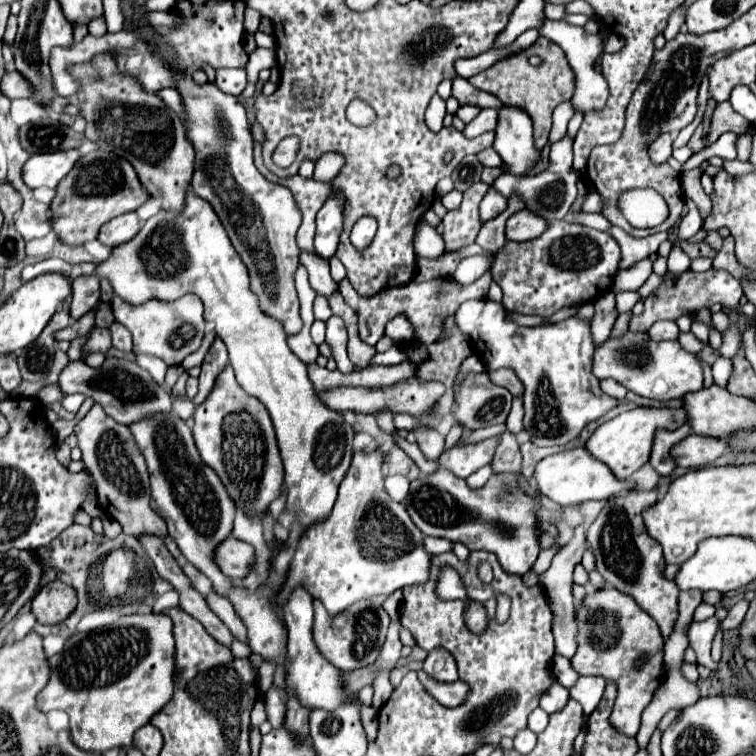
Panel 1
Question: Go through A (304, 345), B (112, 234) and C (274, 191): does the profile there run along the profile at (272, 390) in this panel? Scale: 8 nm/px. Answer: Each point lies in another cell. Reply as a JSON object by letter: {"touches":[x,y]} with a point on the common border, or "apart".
{"A":{"touches":[294,352]},"B":{"touches":[130,239]},"C":{"touches":[240,260]}}

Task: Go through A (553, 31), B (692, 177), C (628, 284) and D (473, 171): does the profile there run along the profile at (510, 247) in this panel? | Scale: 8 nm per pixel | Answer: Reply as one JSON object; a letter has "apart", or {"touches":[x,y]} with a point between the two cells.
{"A":"apart","B":"apart","C":{"touches":[614,279]},"D":"apart"}

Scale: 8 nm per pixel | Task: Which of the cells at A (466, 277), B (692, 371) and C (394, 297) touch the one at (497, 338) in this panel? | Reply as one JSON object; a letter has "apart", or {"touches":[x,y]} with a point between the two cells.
{"A":"apart","B":{"touches":[592,365]},"C":{"touches":[469,299]}}

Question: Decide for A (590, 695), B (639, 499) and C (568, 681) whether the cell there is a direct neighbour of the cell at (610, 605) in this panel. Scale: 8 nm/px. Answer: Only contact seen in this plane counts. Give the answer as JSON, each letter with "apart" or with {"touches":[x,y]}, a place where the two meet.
{"A":{"touches":[594,676]},"B":{"touches":[639,607]},"C":{"touches":[573,668]}}

